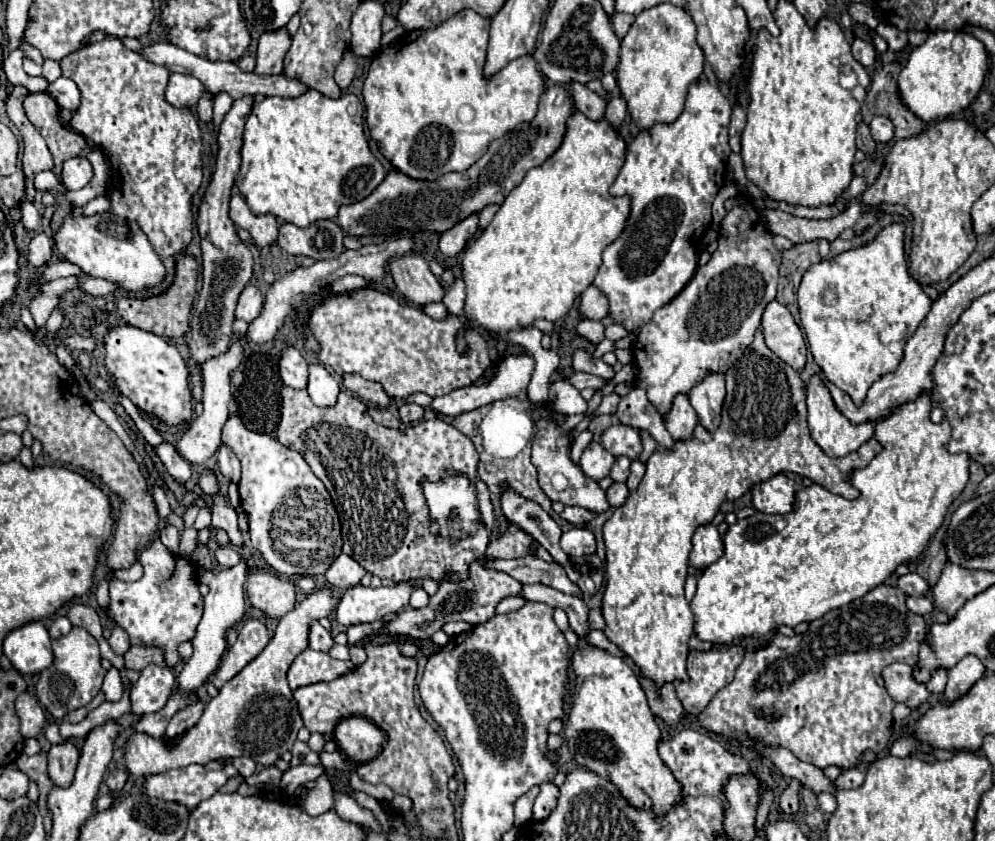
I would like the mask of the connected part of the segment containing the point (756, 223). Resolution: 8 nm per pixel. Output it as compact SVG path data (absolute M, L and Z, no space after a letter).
M734 200L734 208L722 220L718 248L712 254L712 260L706 266L698 266L698 272L692 276L690 284L686 284L686 288L670 304L662 306L650 324L642 326L636 338L636 346L632 346L634 364L638 368L636 386L646 390L650 404L658 410L658 414L662 414L664 420L672 408L672 400L678 394L688 394L708 374L726 374L726 370L752 344L754 334L760 328L762 312L766 304L776 296L778 268L780 252L772 244L772 234L768 232L762 214L752 204L748 204L748 208L740 208Z

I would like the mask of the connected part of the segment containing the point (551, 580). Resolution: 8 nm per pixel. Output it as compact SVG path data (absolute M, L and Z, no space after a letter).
M524 556L524 558L512 558L512 560L488 558L482 564L484 564L484 568L506 572L522 584L546 584L560 592L578 596L578 588L574 588L574 584L570 584L564 568L558 562L544 562L536 556Z

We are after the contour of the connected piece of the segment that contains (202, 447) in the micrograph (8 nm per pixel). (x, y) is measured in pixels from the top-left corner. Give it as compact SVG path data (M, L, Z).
M236 340L222 356L216 356L214 360L208 360L206 366L204 366L204 400L202 400L204 412L198 418L194 418L190 428L186 428L182 438L174 444L174 450L184 460L188 460L190 464L204 464L204 462L208 462L216 454L220 444L222 444L220 434L222 434L222 428L224 428L224 424L228 420L228 402L232 398L228 374L232 374L238 368L240 362L242 362L242 346Z

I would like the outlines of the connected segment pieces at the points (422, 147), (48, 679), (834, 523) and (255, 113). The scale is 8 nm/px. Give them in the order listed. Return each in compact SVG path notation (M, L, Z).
M464 10L438 28L414 32L410 38L400 40L374 56L362 90L366 122L380 154L408 178L436 182L448 172L464 172L486 152L492 140L536 116L538 98L546 86L530 54L512 60L490 80L482 76L488 48L488 24L490 20L472 10Z
M72 626L72 630L66 636L52 640L52 650L54 650L54 662L52 666L40 672L38 682L36 682L36 696L40 704L56 720L62 720L66 714L74 712L76 708L86 706L100 692L106 670L102 668L102 656L98 650L98 642L88 630L80 626Z
M924 392L918 400L902 404L898 408L898 412L892 412L892 416L888 416L886 420L876 424L876 438L880 440L884 450L866 468L854 472L852 484L860 490L860 498L844 500L842 496L836 496L836 494L828 492L826 488L822 488L818 484L812 484L810 488L804 488L796 494L796 502L794 502L792 512L788 512L784 516L768 516L768 514L756 512L754 516L738 520L736 524L732 524L728 528L728 532L722 536L724 556L720 560L716 560L714 564L706 566L700 574L700 578L698 578L698 588L696 588L696 594L692 598L692 612L694 612L694 618L696 618L694 636L698 636L698 640L714 644L714 646L732 646L734 642L738 642L742 638L748 638L748 636L754 636L754 638L766 636L768 632L778 630L780 626L794 628L800 622L814 622L818 618L822 618L826 612L830 612L834 608L840 608L844 604L850 604L852 600L862 598L864 594L868 594L876 586L884 584L902 562L918 558L918 554L926 548L932 534L942 526L942 520L948 512L948 506L954 502L954 498L960 496L960 492L964 490L964 486L968 482L968 462L970 462L970 458L962 456L962 454L950 454L948 448L946 448L948 436L950 436L950 426L946 424L946 420L942 424L930 422L930 396Z
M308 90L296 100L270 96L254 104L246 120L244 144L240 150L242 164L236 176L236 188L246 198L248 208L256 216L272 214L282 222L308 228L316 220L334 218L340 206L368 198L384 180L386 172L380 160L370 152L362 124L364 106L354 94L342 94L338 100L332 100L316 90Z

